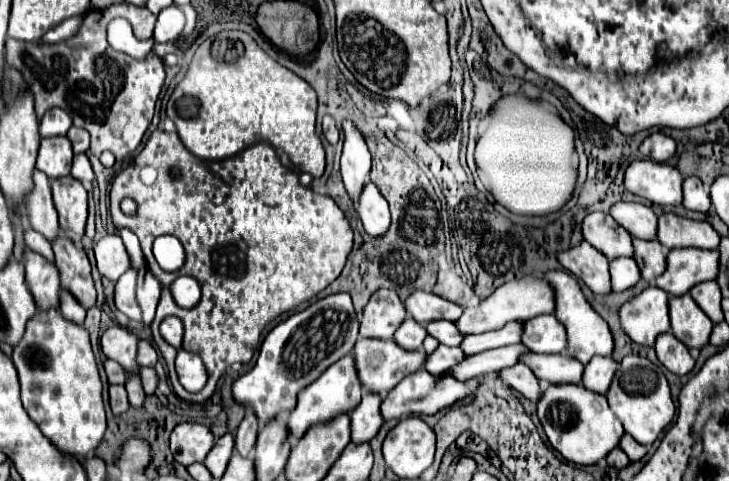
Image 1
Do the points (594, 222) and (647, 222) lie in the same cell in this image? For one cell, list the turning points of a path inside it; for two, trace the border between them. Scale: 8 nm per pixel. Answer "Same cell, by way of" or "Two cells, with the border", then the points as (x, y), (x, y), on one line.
Two cells, with the border (609, 213), (611, 214), (611, 217), (613, 217), (613, 219), (615, 219), (615, 221), (617, 221), (619, 225), (622, 225), (634, 238)

